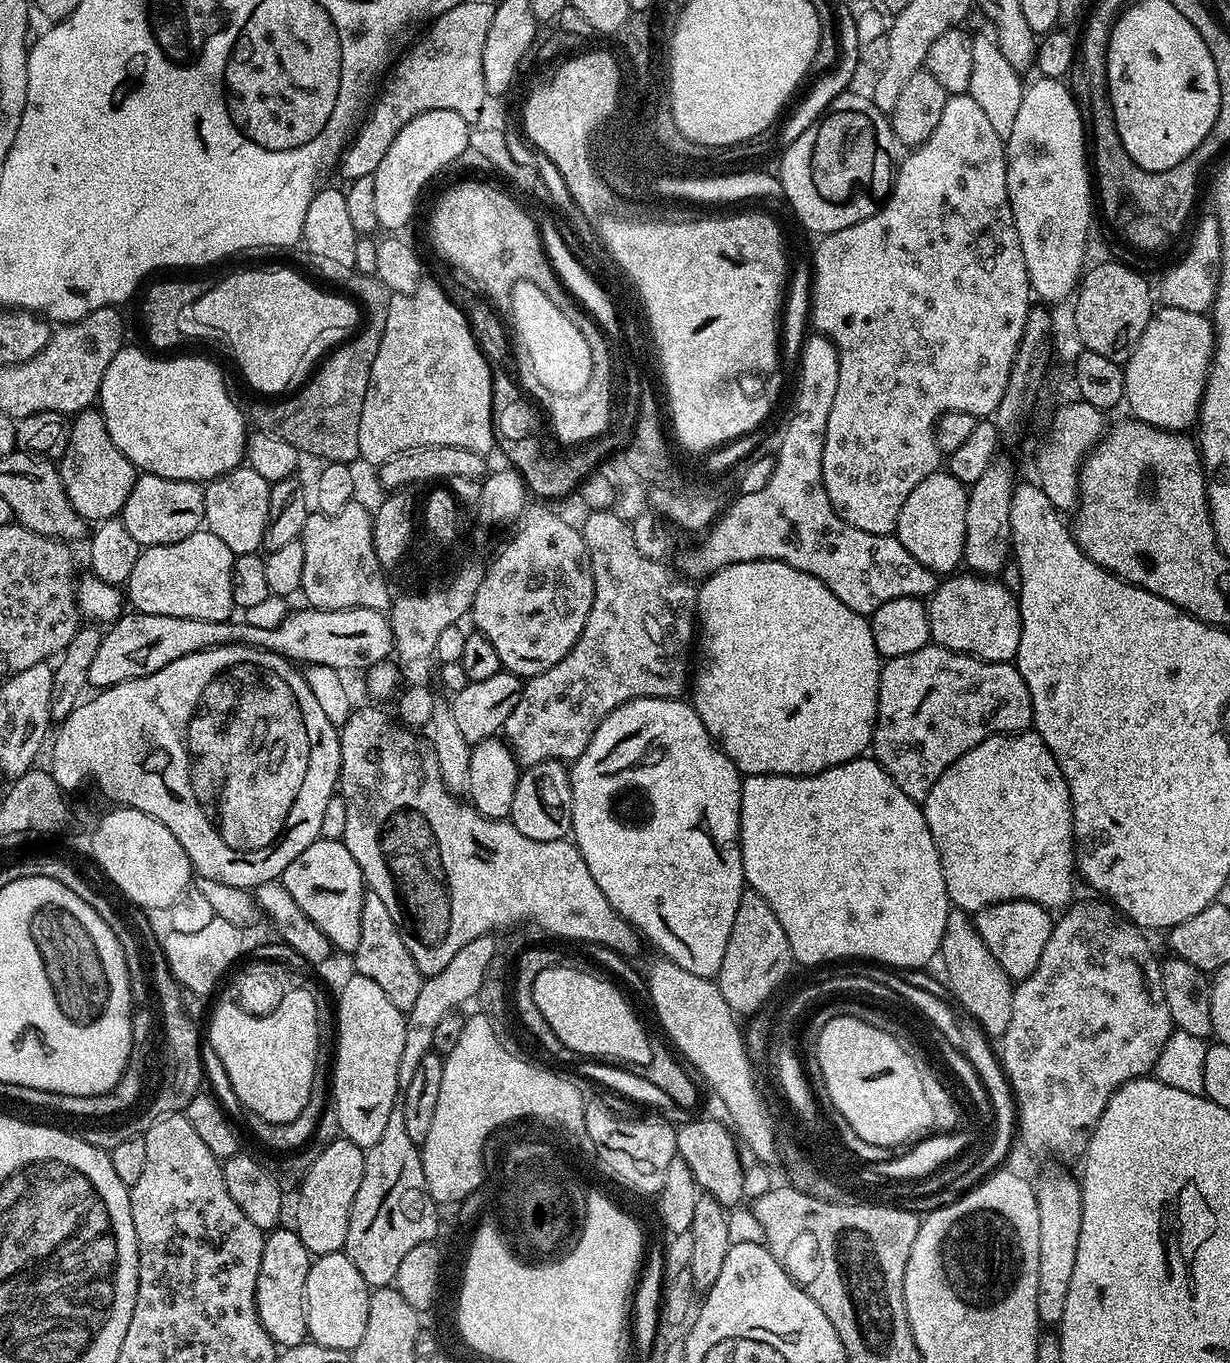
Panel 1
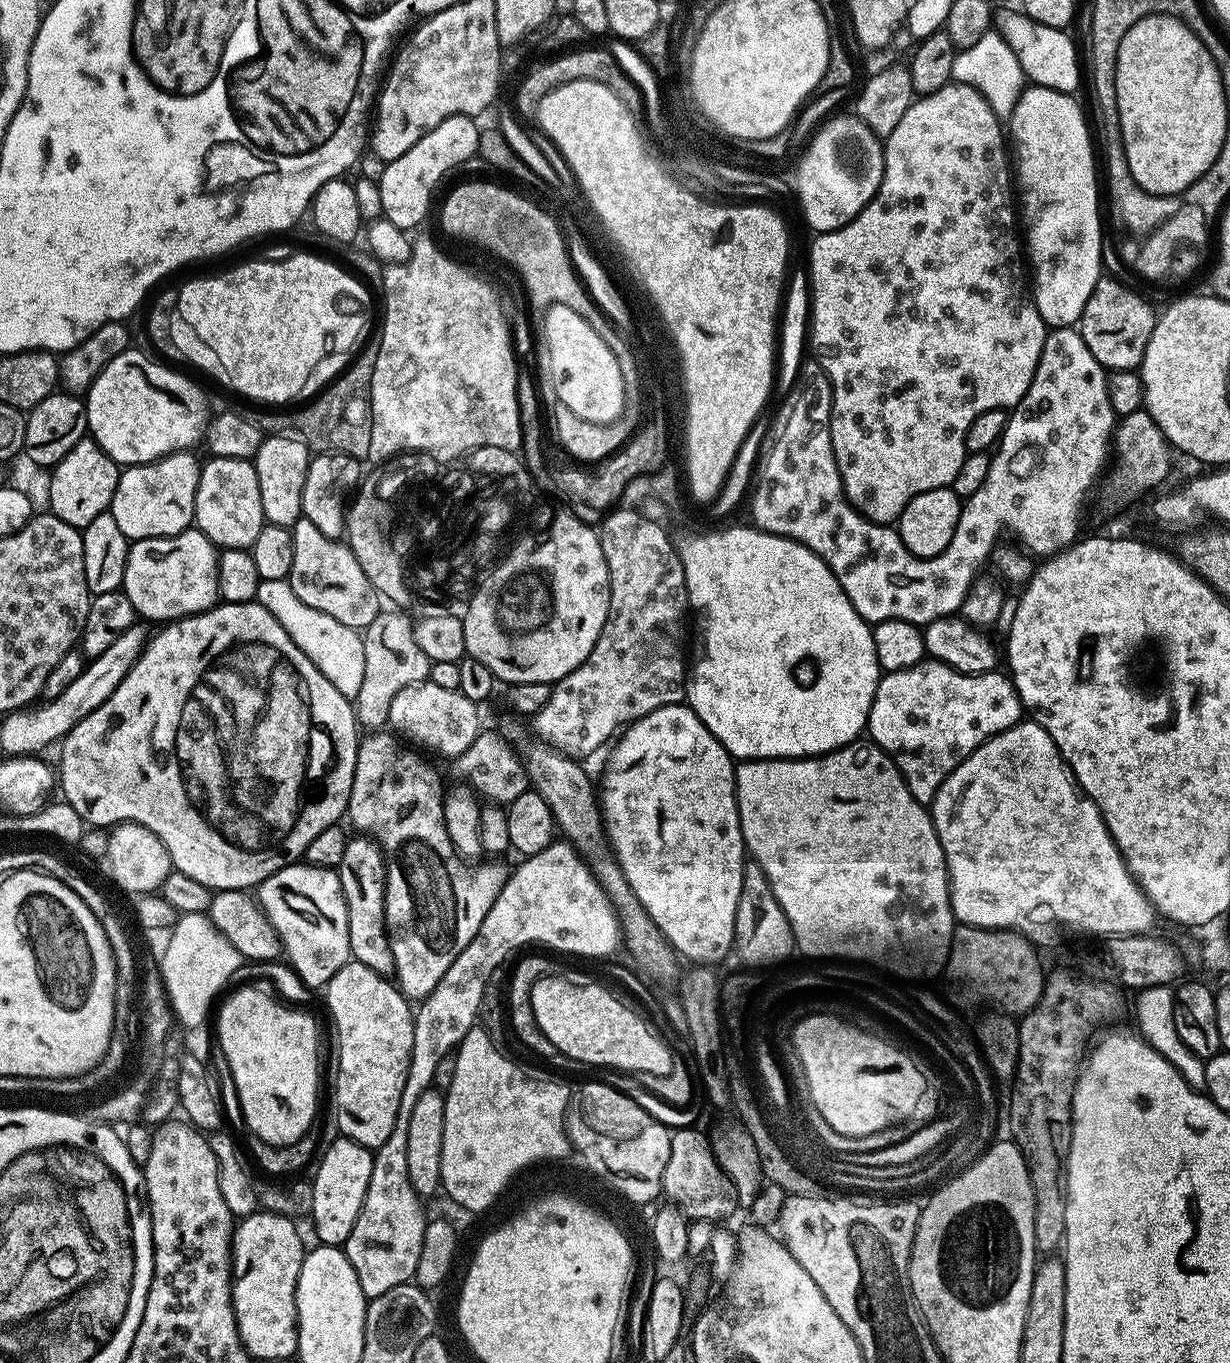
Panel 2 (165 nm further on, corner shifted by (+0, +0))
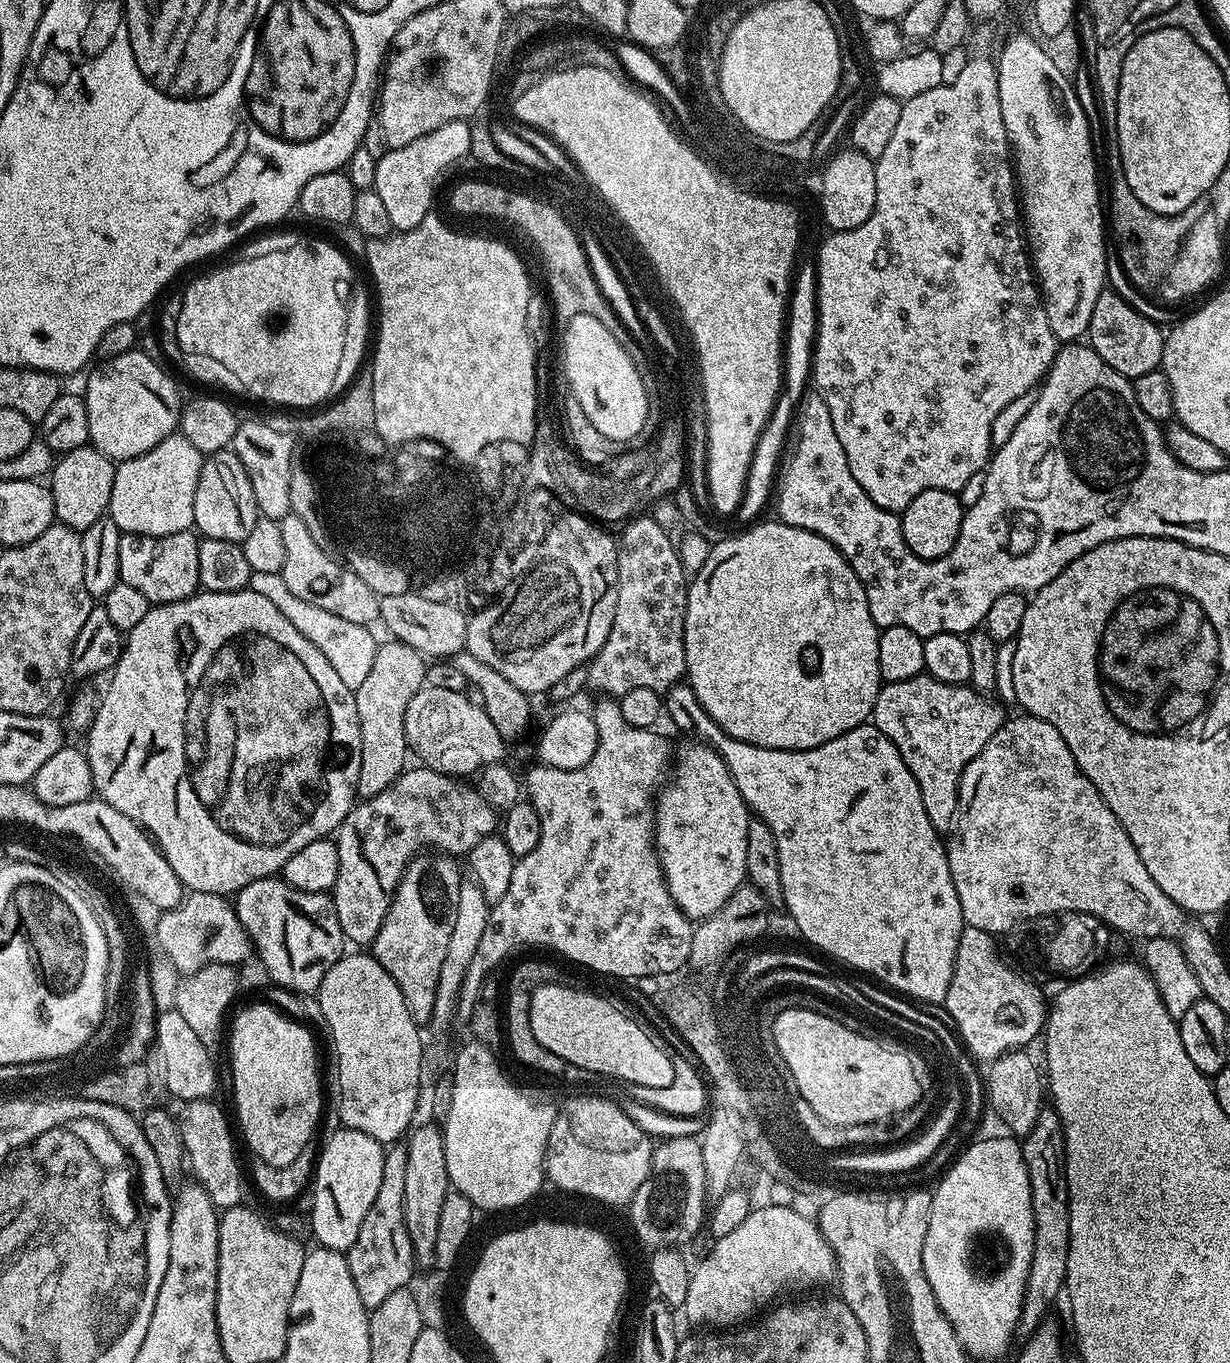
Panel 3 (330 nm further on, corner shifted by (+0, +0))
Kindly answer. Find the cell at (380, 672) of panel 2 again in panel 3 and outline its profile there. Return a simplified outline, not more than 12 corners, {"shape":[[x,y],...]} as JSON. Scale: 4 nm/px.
{"shape":[[381,643],[354,689],[356,795],[382,794],[410,756],[403,722],[425,657]]}

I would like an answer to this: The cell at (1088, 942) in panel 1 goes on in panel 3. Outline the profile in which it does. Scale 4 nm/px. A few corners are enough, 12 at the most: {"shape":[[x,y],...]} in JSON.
{"shape":[[1040,1109],[1023,1137],[1034,1254],[1018,1332],[1027,1338],[1068,1279],[1064,1127]]}

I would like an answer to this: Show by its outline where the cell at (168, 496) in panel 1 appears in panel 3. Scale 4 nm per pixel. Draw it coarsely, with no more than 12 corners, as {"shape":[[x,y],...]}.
{"shape":[[173,434],[119,461],[107,515],[121,533],[194,525],[205,453]]}

